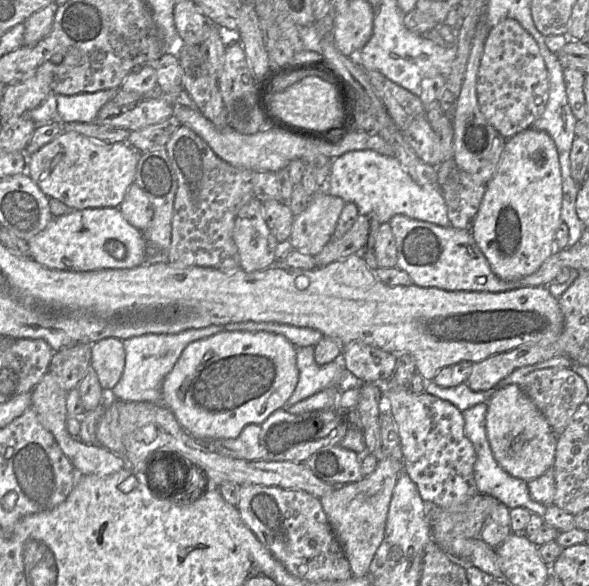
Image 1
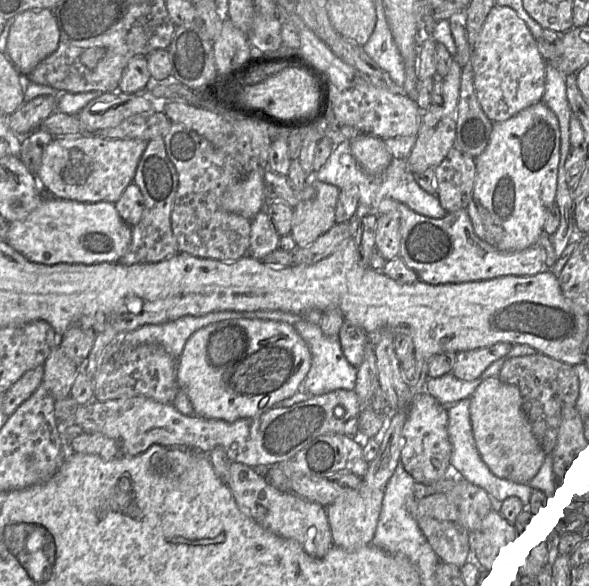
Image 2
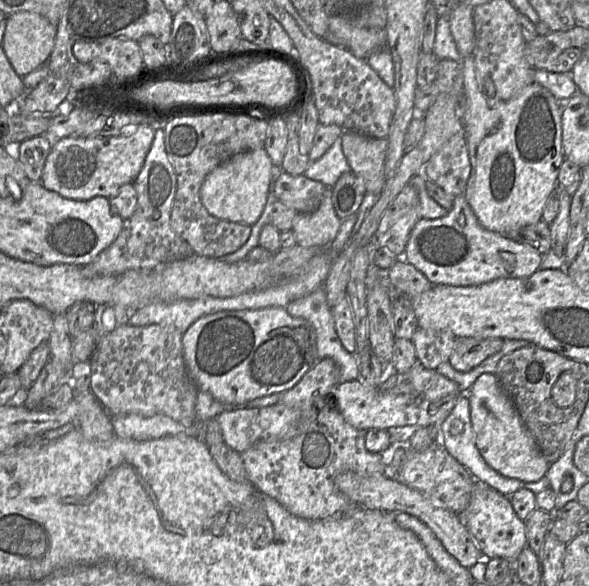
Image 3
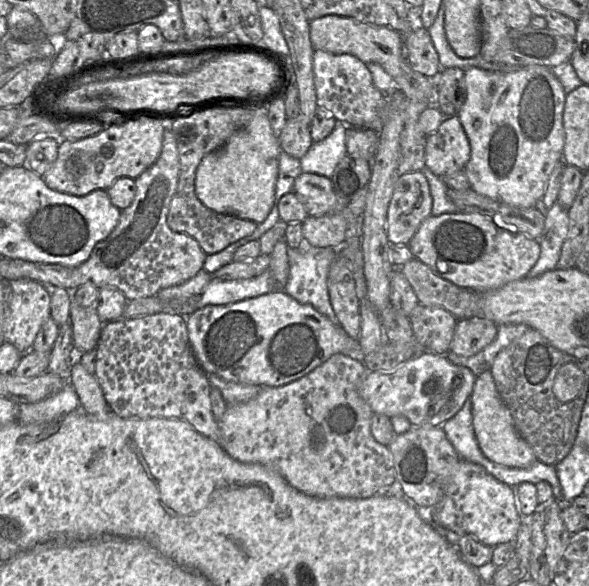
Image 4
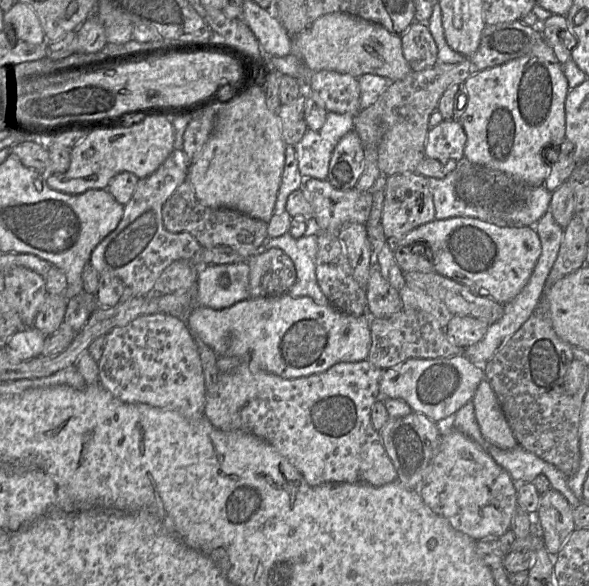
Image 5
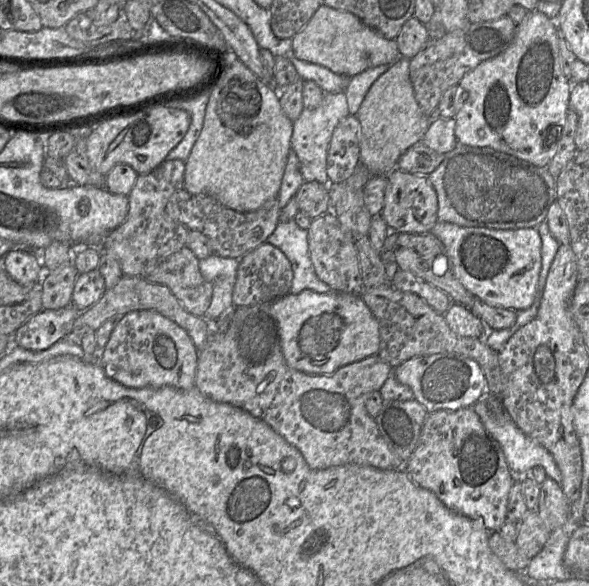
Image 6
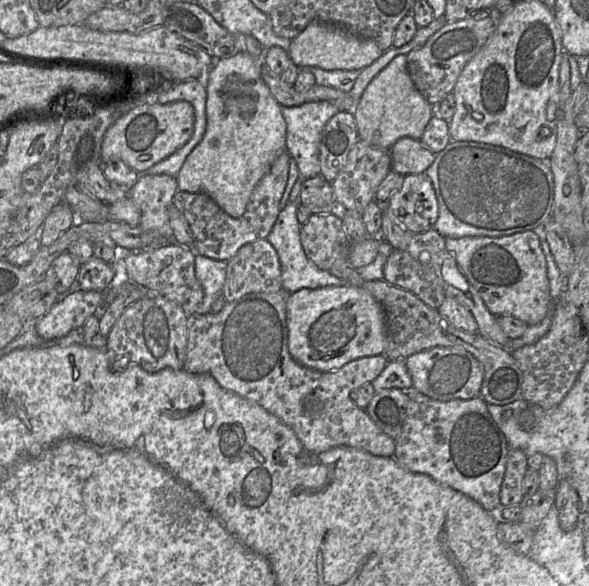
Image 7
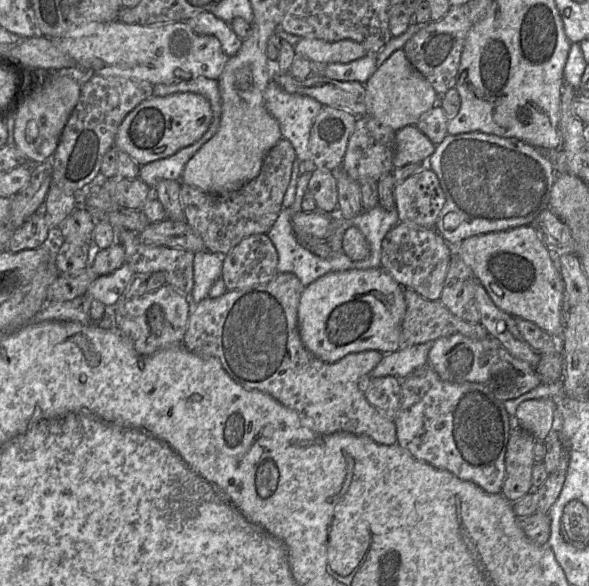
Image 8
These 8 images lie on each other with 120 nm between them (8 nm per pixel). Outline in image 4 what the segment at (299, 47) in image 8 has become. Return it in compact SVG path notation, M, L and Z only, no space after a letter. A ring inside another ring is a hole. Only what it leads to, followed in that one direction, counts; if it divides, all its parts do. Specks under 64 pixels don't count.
M326 15L310 22L310 42L313 50L322 50L337 55L352 55L365 64L379 64L391 76L395 87L402 91L409 100L429 103L430 108L438 109L438 91L428 77L411 68L406 59L404 36L398 32L350 17Z

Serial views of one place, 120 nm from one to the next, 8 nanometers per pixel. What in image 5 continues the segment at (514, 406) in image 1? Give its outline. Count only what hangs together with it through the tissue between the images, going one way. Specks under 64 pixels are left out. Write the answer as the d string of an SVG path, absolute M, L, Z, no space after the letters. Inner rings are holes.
M484 378L471 400L475 417L486 441L500 449L512 449L518 444L501 404L489 381Z

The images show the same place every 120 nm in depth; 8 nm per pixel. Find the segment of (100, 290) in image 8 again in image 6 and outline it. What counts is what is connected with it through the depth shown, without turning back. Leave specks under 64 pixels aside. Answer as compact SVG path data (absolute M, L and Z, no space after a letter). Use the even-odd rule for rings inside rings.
M71 304L57 310L42 309L16 330L13 340L26 350L46 350L71 332L80 313Z

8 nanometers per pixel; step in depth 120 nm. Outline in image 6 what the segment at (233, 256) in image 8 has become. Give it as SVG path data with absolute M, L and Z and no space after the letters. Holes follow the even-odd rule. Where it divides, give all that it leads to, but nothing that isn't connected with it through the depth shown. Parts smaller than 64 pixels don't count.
M264 242L239 259L232 294L233 306L269 304L289 294L292 280L293 270L288 258L279 248Z

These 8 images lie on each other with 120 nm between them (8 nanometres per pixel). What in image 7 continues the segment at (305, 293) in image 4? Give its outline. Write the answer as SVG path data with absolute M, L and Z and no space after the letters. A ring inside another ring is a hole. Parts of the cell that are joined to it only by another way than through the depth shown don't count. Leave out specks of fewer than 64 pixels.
M300 195L294 202L288 201L286 207L279 213L273 229L266 237L275 248L280 260L283 289L293 293L302 288L318 289L325 286L347 285L345 280L335 277L330 272L319 269L305 254L300 239L301 224L297 219L297 211L300 205L302 205Z

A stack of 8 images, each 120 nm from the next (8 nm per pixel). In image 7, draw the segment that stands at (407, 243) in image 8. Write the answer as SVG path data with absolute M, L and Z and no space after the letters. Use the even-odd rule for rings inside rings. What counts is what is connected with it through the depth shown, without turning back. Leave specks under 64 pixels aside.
M393 249L389 255L383 280L411 291L432 308L438 309L447 297L443 282L434 268L402 250Z

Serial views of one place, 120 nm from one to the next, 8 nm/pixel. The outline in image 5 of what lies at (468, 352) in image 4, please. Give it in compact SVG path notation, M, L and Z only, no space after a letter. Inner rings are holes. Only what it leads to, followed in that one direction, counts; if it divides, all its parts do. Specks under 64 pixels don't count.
M453 315L445 330L452 343L466 349L485 336L489 325L475 317Z

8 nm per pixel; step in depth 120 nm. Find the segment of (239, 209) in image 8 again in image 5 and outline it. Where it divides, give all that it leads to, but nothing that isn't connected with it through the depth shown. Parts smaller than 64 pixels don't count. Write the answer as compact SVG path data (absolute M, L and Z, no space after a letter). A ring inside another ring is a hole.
M188 179L180 184L162 207L164 227L172 233L188 232L202 246L228 246L244 259L255 255L268 239L268 223L231 209L210 208L201 204Z

